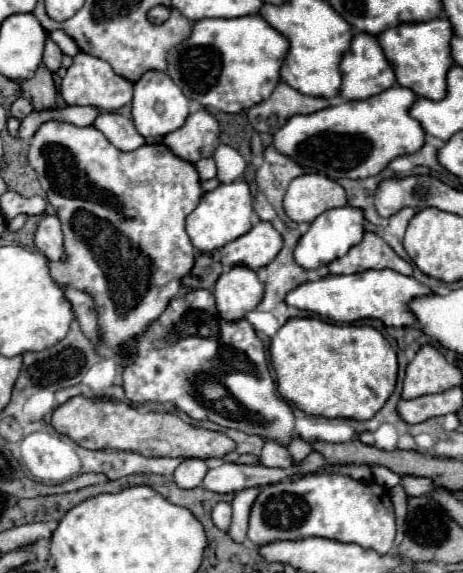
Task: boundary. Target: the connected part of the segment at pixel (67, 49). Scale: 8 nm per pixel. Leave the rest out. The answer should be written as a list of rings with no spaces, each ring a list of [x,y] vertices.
[[[53,30],[49,32],[49,38],[61,48],[63,54],[67,56],[75,56],[79,52],[79,46],[75,46],[75,40],[71,36],[67,36],[63,30]]]

